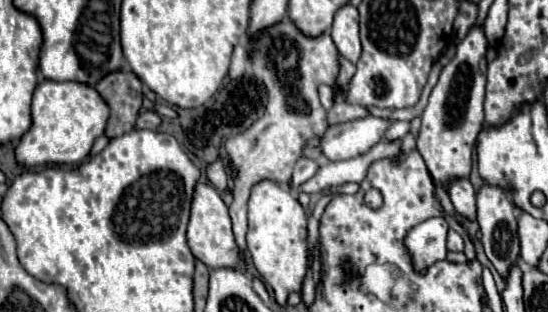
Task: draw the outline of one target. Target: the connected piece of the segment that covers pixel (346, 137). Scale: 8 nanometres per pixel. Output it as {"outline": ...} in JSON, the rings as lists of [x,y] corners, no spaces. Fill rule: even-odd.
{"outline":[[[363,117],[349,123],[333,125],[325,131],[321,149],[329,161],[345,161],[367,153],[387,131],[389,121]]]}

